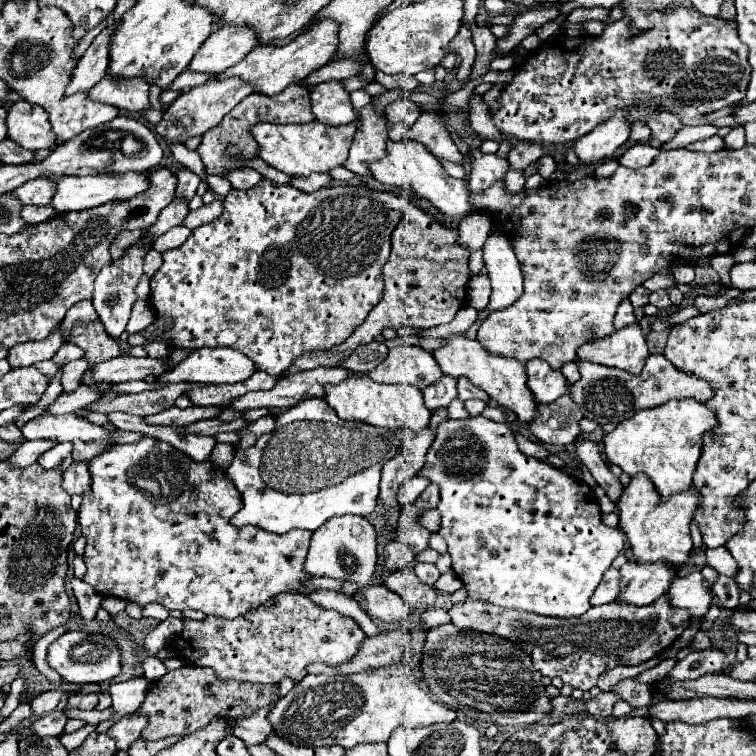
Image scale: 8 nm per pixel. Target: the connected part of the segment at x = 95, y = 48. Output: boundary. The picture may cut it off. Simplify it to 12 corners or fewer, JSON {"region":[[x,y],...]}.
{"region":[[105,28],[73,68],[65,96],[87,92],[107,72],[109,36]]}

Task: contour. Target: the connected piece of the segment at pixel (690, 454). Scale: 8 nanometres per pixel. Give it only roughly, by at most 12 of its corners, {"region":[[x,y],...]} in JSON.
{"region":[[693,398],[635,412],[607,460],[661,500],[691,490],[715,414]]}

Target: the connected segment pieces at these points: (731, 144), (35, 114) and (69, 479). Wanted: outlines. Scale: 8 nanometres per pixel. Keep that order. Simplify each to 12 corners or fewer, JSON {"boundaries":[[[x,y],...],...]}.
{"boundaries":[[[735,126],[725,137],[725,147],[739,149],[747,144],[743,126]],[[27,100],[7,110],[9,140],[27,150],[55,146],[47,112]],[[71,464],[63,488],[85,496],[91,488],[87,464]]]}

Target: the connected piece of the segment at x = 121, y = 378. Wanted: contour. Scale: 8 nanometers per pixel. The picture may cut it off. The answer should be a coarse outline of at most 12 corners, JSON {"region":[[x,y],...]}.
{"region":[[117,356],[91,368],[95,384],[145,380],[165,360]]}

